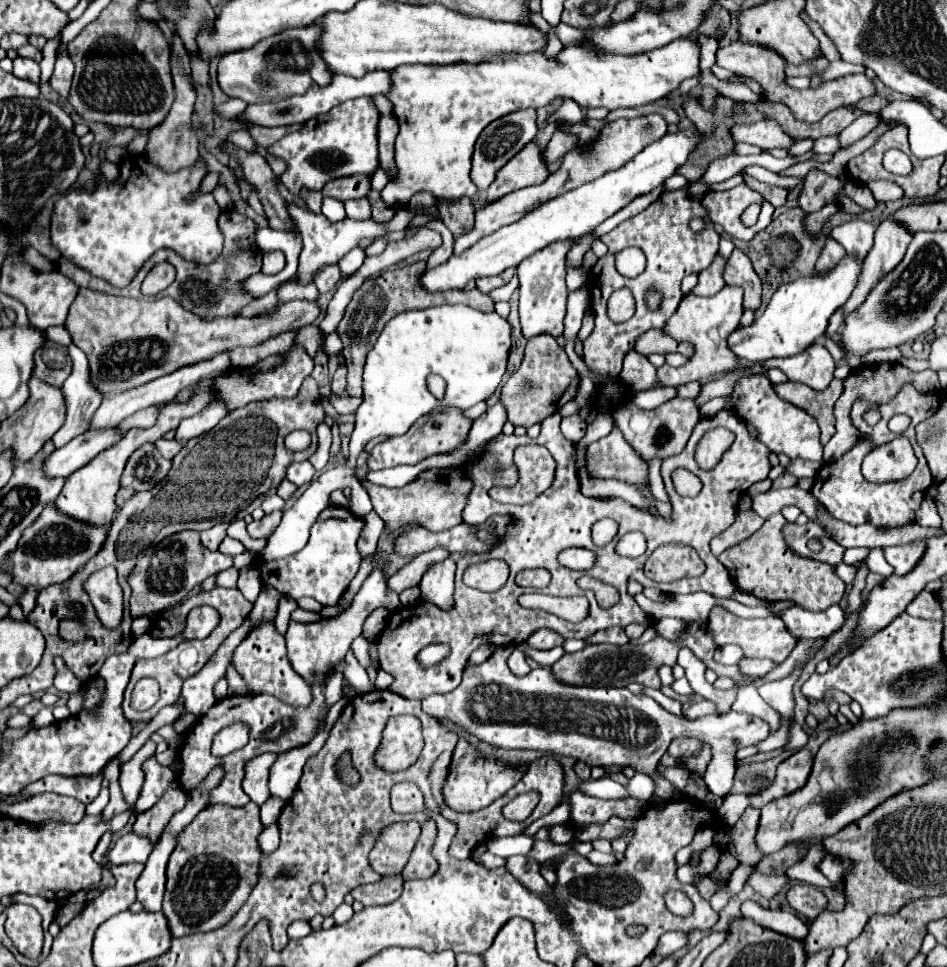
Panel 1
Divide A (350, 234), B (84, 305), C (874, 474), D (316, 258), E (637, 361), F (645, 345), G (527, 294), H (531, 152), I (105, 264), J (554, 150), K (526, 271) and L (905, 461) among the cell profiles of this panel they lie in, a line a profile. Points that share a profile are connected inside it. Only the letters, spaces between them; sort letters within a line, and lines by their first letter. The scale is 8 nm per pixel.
A D
B
C L
E
F
G K
H
I
J

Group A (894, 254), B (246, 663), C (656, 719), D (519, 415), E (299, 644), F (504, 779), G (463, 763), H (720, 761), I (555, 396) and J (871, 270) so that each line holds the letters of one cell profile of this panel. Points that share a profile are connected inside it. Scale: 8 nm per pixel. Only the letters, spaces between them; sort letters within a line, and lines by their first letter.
A J
B
C H
D I
E
F G

